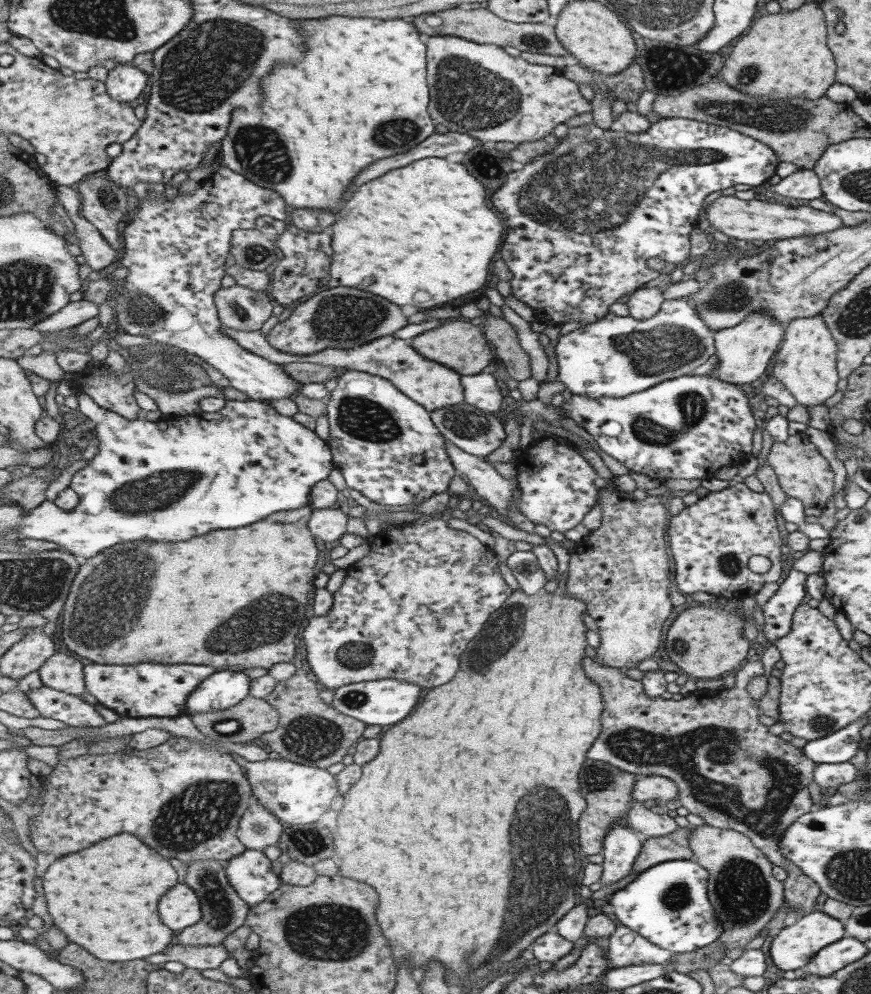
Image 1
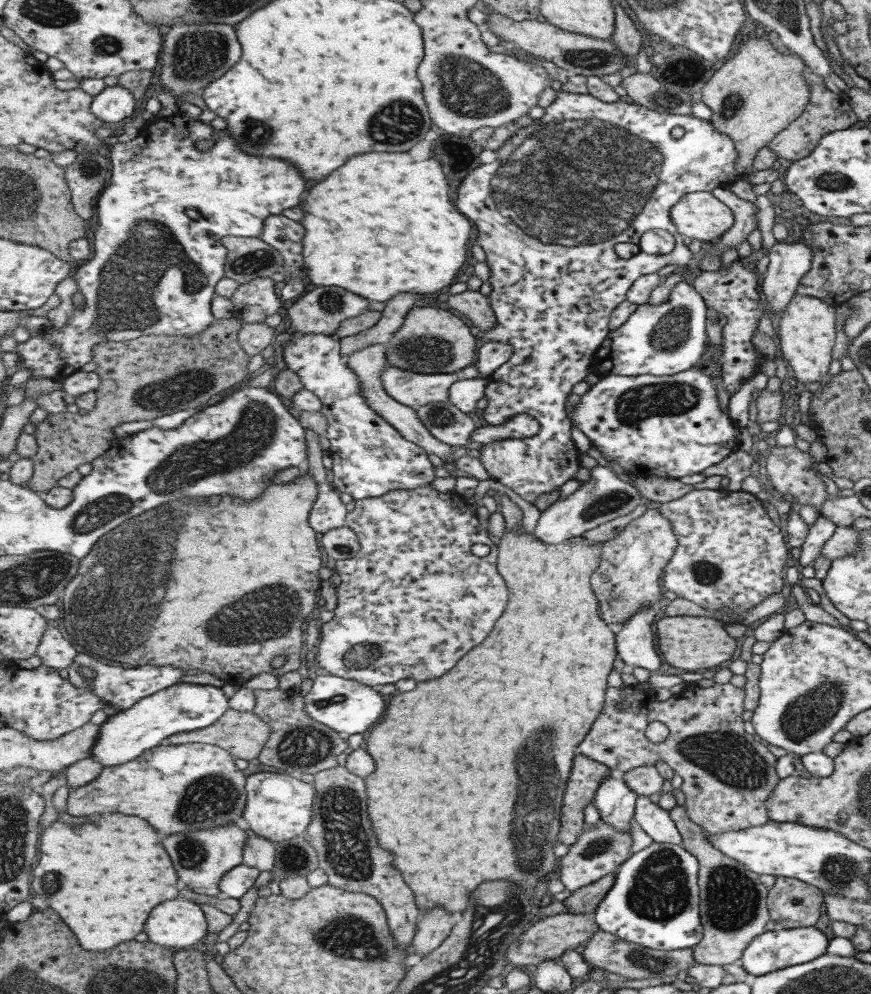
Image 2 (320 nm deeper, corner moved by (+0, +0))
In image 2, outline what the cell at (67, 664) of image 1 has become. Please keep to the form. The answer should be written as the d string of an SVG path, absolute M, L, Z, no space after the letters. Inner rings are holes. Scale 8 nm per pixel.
M49 627L45 631L37 651L43 665L57 670L67 670L78 654L70 639L65 638L65 634L56 627Z

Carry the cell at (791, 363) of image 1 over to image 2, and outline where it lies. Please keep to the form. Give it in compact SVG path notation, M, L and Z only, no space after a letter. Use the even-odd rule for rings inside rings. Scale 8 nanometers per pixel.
M794 293L787 306L774 322L775 333L779 334L779 350L787 360L793 376L802 384L821 381L827 375L831 360L831 348L835 340L833 329L834 306L814 296Z

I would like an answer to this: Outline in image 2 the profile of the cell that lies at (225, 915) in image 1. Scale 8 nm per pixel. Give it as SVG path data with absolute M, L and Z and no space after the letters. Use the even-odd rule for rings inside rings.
M231 823L171 835L165 840L165 848L171 852L175 868L179 868L178 874L183 886L199 895L220 898L223 897L220 880L226 872L242 864L248 838L247 830L241 830L236 823Z

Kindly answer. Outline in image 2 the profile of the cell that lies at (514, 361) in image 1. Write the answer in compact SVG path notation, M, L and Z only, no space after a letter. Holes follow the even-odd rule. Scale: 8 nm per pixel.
M466 290L448 297L449 308L459 311L470 319L473 325L482 331L498 326L498 317L491 306L489 297L481 292Z

